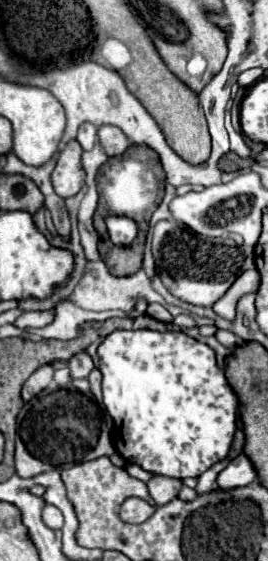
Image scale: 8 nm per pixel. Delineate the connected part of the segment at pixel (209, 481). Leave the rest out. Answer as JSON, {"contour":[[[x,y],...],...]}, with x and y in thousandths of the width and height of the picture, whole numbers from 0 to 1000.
{"contour":[[[847,815],[847,818],[832,818],[832,822],[802,825],[795,832],[780,832],[780,836],[735,854],[735,868],[728,868],[728,875],[735,875],[743,882],[795,875],[795,872],[802,872],[802,854],[810,854],[817,840],[832,840],[832,836],[854,829],[854,822],[862,822],[862,815]]]}

